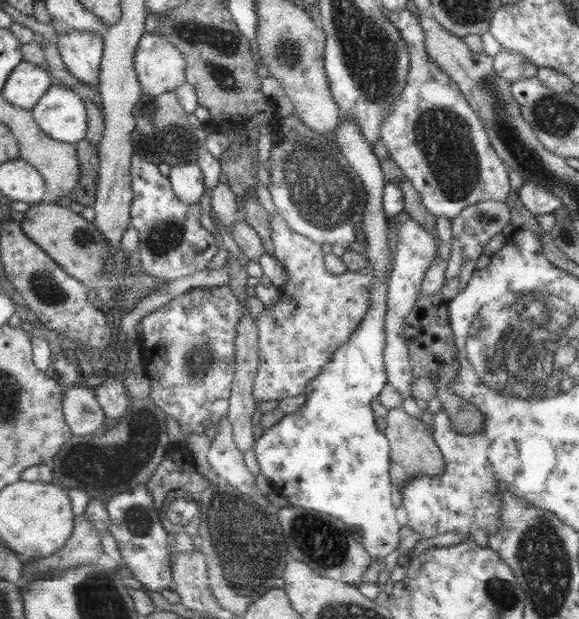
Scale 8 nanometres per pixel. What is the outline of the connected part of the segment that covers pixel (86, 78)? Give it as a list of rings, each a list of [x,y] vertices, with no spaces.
[[[96,31],[58,32],[57,46],[68,70],[92,88],[100,88],[105,38]]]

